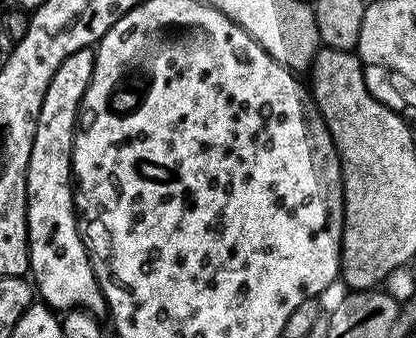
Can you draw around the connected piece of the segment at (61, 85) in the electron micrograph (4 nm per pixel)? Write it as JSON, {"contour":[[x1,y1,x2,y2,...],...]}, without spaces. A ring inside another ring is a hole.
{"contour":[[93,49,72,52,72,56,60,64,56,76,52,76,48,92,44,92,26,173,26,235,30,241,29,273,34,274,32,282,37,297,55,312,86,310,98,316,106,310,106,301,90,263,90,253,84,248,84,240,78,231,70,168,78,107,93,71]]}

